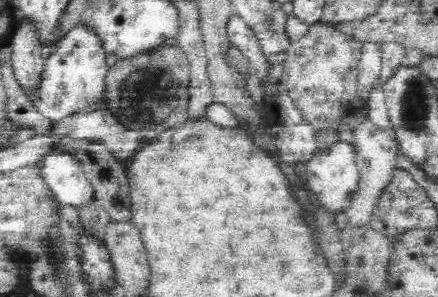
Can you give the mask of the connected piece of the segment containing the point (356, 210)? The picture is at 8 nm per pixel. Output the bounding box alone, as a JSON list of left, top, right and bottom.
[344,117,397,227]

